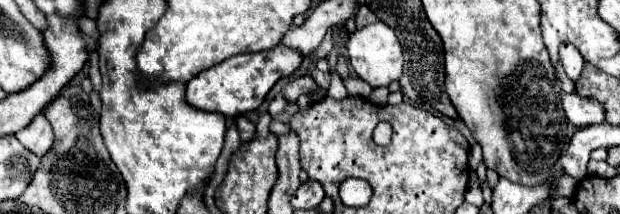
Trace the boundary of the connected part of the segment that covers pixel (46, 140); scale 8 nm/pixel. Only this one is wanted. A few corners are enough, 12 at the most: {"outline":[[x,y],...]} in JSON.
{"outline":[[44,115],[32,119],[16,139],[36,155],[46,155],[54,133]]}

